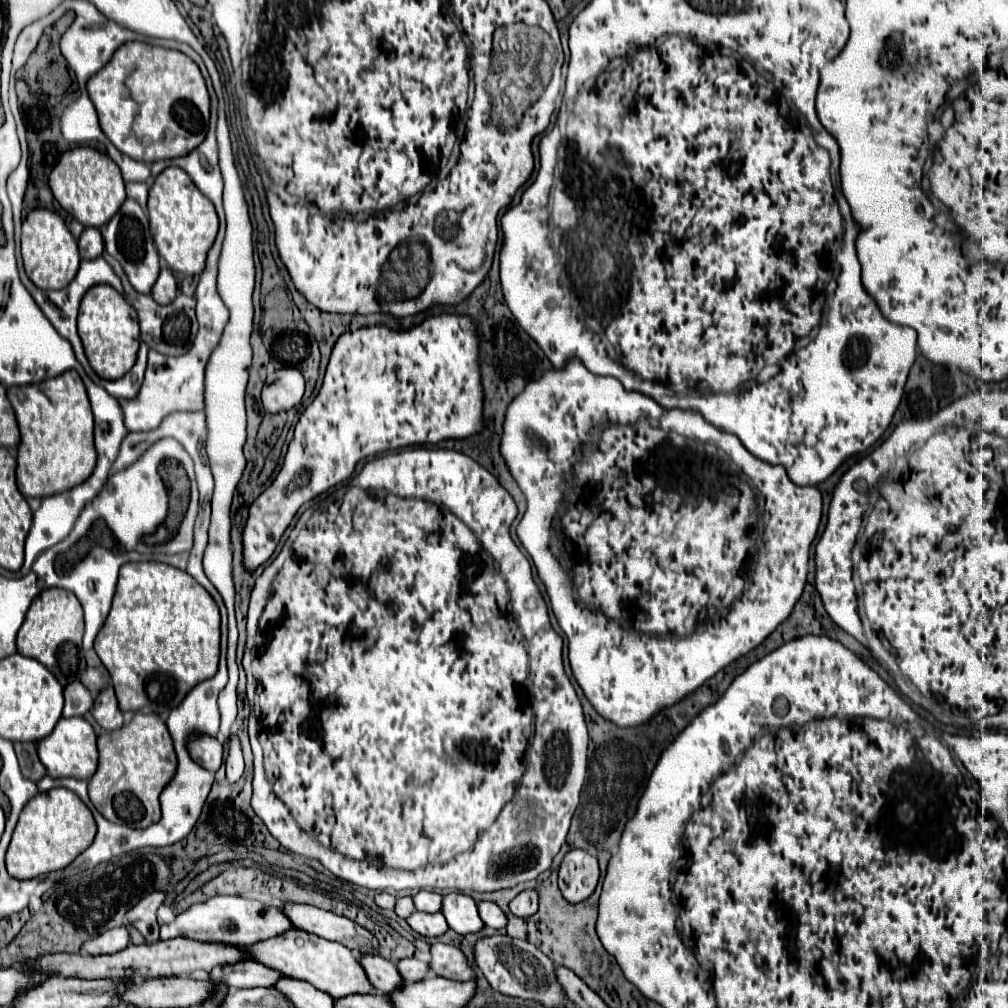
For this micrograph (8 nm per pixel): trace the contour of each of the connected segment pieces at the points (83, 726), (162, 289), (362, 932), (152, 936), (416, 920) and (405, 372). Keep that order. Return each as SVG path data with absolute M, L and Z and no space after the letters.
M83 717L73 719L61 719L55 727L55 733L47 737L47 741L37 743L37 751L41 757L41 763L47 767L47 773L55 779L61 777L73 777L73 779L91 779L97 771L97 735L89 721Z
M163 267L159 273L159 279L151 291L151 297L159 303L159 305L169 305L171 301L175 301L177 297L177 283L175 277L171 273L171 269Z
M297 903L287 905L283 911L287 911L287 917L291 917L291 921L295 921L297 929L315 933L329 941L337 941L357 951L359 955L367 955L373 949L379 949L379 941L369 929L357 925L355 921L343 915L335 915L331 911L323 911L311 905L297 905Z
M163 891L149 893L129 911L129 921L143 933L147 943L159 941L159 925L157 925L157 919L155 919L155 911L163 901L165 901Z
M415 911L407 919L407 923L411 925L413 931L417 931L423 937L439 937L439 935L443 935L449 929L449 925L447 925L447 921L445 921L445 917L441 913L427 915L427 913Z
M441 313L441 315L427 317L427 319L423 319L421 325L415 325L415 327L405 329L405 331L393 331L393 329L389 329L385 325L373 325L373 327L361 327L361 329L355 329L355 331L341 333L339 339L337 339L337 343L335 343L335 347L333 347L333 351L331 351L329 365L327 365L327 371L325 371L325 379L323 379L323 385L321 385L319 393L313 399L313 403L303 411L303 415L299 417L299 423L295 425L295 437L289 443L289 449L287 449L285 463L283 463L281 471L277 473L277 477L271 483L271 487L267 487L255 499L255 503L249 509L249 519L247 519L247 525L245 525L245 531L243 531L243 561L245 561L245 567L249 571L253 571L255 567L259 567L261 563L265 563L273 555L273 551L275 551L281 535L285 533L285 529L293 521L297 509L303 503L311 501L315 495L321 495L329 487L339 485L341 481L349 479L351 473L355 471L355 465L361 459L367 459L367 457L377 455L377 453L383 453L383 451L399 449L399 447L439 443L439 441L445 441L445 439L467 439L471 435L481 433L483 431L483 383L481 383L481 369L479 369L479 347L481 347L481 337L479 337L477 321L471 315Z

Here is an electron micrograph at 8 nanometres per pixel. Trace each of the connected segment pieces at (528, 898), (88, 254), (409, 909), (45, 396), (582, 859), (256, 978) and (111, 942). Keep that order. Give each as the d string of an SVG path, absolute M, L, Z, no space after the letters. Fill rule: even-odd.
M529 889L529 891L521 891L511 903L509 903L511 911L519 917L529 917L537 911L539 907L539 895L537 889Z
M85 229L79 237L81 259L97 259L103 253L103 237L99 229Z
M401 897L401 899L397 899L395 913L397 913L399 917L407 919L407 917L409 917L413 911L415 911L415 903L413 903L413 899L411 899L411 897Z
M65 371L43 383L7 389L21 429L17 455L17 487L25 497L49 497L91 477L97 451L93 443L93 413L85 385L77 371ZM23 393L23 399L19 399Z
M573 849L561 863L559 889L569 903L585 901L595 891L599 875L597 857L583 849Z
M241 961L239 965L225 967L225 983L231 989L243 987L271 987L285 975L257 961Z
M115 927L111 931L95 937L95 941L87 941L87 945L83 945L83 949L89 955L111 955L111 953L125 949L127 945L129 945L129 929Z

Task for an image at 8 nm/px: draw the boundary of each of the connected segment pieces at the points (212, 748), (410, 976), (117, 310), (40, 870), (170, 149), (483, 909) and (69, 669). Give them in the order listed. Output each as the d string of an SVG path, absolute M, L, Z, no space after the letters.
M199 737L199 741L191 741L191 757L215 773L223 763L223 745L215 737Z
M403 959L399 961L399 971L403 973L403 977L407 977L409 983L415 983L429 975L429 963L419 959Z
M95 285L85 293L81 301L77 325L79 325L79 337L85 347L85 355L99 377L119 379L135 365L137 351L139 351L137 313L127 303L127 299L111 285Z
M53 789L51 793L39 793L27 803L27 809L23 809L23 817L19 817L19 825L15 827L13 839L7 849L7 871L15 879L33 879L45 873L65 869L79 853L83 853L93 843L95 833L97 833L97 825L93 821L89 807L73 791Z
M137 41L125 43L115 51L111 61L89 79L87 91L97 109L103 133L121 153L133 157L135 161L155 163L159 159L185 157L197 145L201 145L203 137L207 135L211 99L205 87L205 79L197 63L179 51L151 47Z
M481 901L479 903L479 915L481 915L481 919L487 927L503 929L507 925L507 915L501 911L499 905L495 905L491 901Z
M53 587L41 591L31 603L25 623L17 633L17 653L43 663L65 687L77 681L79 673L85 669L85 659L81 655L81 637L83 637L81 603L73 593Z

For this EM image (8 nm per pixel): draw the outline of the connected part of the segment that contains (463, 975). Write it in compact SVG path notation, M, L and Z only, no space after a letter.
M435 943L431 947L431 969L435 975L449 977L455 981L475 979L475 971L469 965L465 953L455 945Z

